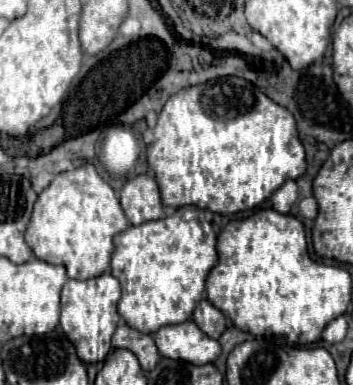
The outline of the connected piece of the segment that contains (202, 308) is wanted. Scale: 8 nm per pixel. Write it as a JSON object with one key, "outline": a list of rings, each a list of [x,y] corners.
{"outline":[[[201,300],[193,312],[193,322],[211,338],[219,338],[225,330],[225,316],[209,300]]]}

